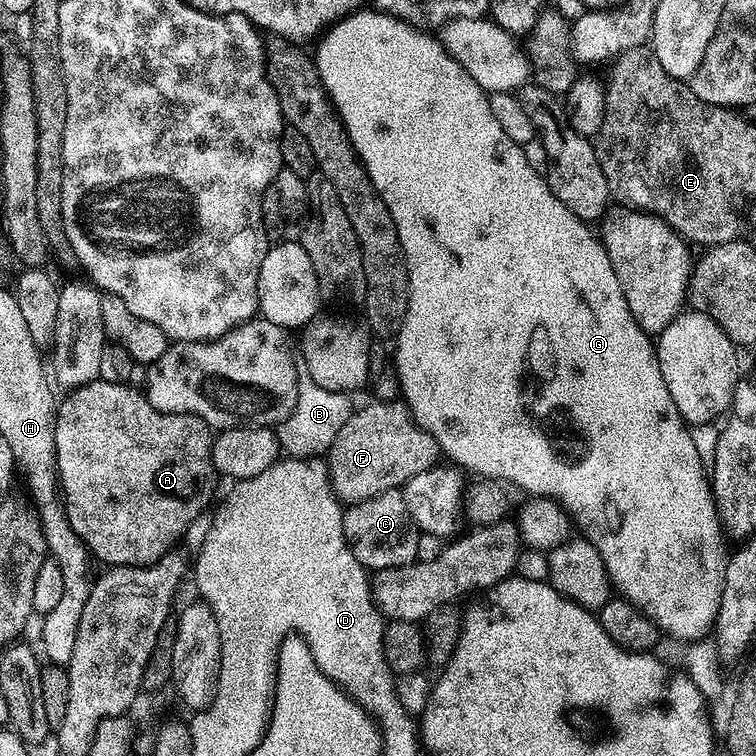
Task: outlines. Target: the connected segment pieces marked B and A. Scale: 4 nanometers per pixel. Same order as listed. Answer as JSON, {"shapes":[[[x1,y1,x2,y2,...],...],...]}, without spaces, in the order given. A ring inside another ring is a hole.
{"shapes":[[[299,373,298,378,298,402,291,415,277,427,277,440,281,449,293,459,318,458,331,448,334,438,352,415,354,406,345,393,320,388,308,373]],[[97,378,84,384,81,388,71,389,65,400,59,401,56,409,56,429,54,430,54,446,56,447,56,475,62,493,62,499,68,507,68,521,78,534,78,538,86,545,89,553,96,556,104,566,127,566,143,568,145,564,158,562,167,552,173,551,181,543,184,532,200,512,209,507,212,495,216,492,218,473,212,461,213,429,202,418,190,414,174,414,158,412,150,406,147,395,139,387,132,387,127,382,115,384,112,380]]]}

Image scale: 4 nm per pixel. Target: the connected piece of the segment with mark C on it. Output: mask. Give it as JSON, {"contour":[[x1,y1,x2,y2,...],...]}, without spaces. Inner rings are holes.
{"contour":[[400,490,383,492,360,504,351,505,344,513,344,533,354,558,358,558,360,565,369,570,397,568,413,563,422,539,404,501,404,493]]}

